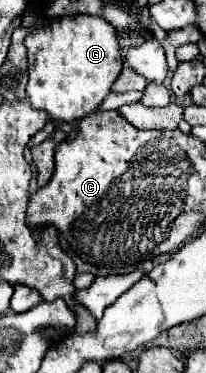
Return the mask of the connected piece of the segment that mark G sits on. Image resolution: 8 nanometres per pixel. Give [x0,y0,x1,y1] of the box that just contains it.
[25,16,123,122]

